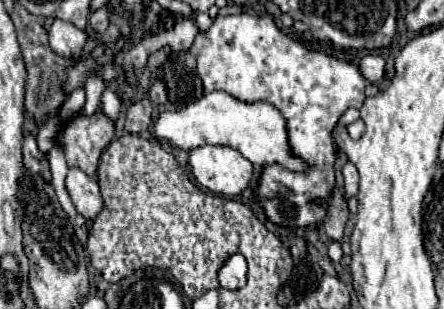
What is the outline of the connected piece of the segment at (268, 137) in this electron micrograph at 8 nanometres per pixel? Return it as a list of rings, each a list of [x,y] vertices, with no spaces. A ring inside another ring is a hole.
[[[211,92],[211,94],[205,94],[201,100],[195,100],[175,112],[161,110],[153,118],[155,118],[155,122],[149,128],[151,138],[157,142],[167,142],[179,150],[189,152],[203,144],[219,144],[219,146],[235,148],[255,166],[279,162],[291,170],[307,168],[307,164],[303,164],[303,160],[291,156],[291,150],[287,144],[285,120],[267,102],[243,104],[243,102],[235,100],[233,96],[227,96],[227,92]]]

